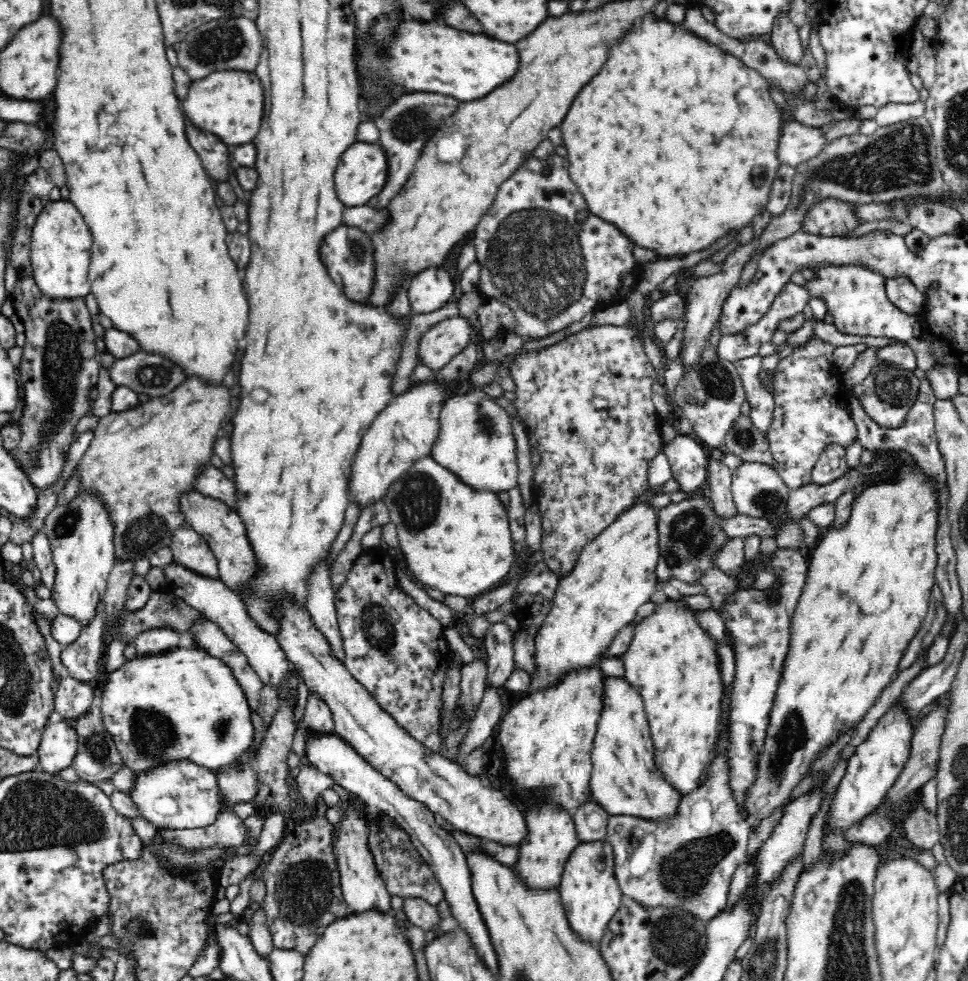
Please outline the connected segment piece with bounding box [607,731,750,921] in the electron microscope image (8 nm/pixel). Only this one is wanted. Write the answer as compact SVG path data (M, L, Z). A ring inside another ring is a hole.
M727 731L717 740L716 756L707 768L705 782L683 796L679 814L671 820L652 823L632 816L609 815L607 840L616 854L615 876L625 898L653 908L678 906L705 921L719 916L726 909L733 874L741 861L748 857L750 836L749 823L740 818L728 786L728 769L723 758L726 744ZM649 834L656 839L653 864L644 876L636 876L630 872L630 854L641 838Z

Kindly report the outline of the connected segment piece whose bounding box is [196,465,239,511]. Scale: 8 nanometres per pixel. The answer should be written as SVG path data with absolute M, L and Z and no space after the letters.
M208 466L200 472L196 480L196 491L200 495L216 499L228 506L230 509L239 508L238 492L233 479L224 477L222 470Z

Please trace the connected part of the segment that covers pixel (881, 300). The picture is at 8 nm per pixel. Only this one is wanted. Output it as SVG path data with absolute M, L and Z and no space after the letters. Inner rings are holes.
M824 261L812 264L814 278L806 280L803 287L810 292L810 298L820 298L830 316L832 324L842 334L854 336L876 336L907 341L921 335L921 322L916 315L902 311L896 303L888 299L886 275L870 268L866 263L830 263Z

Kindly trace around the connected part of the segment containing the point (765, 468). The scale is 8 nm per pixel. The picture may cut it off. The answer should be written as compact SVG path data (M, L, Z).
M743 461L731 476L731 492L739 514L753 516L754 518L770 519L778 523L780 532L776 536L777 546L784 549L796 548L802 544L804 535L799 524L793 524L785 516L788 509L788 494L790 489L784 484L774 465L764 464L760 461Z

